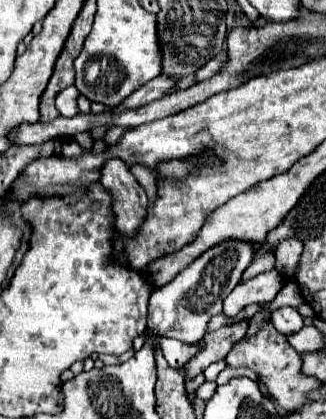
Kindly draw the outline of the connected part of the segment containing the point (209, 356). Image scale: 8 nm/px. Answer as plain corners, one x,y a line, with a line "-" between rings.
243,321
243,323
235,323
235,325
229,325
229,327
221,327
217,331
211,331
205,335
203,339
203,345
201,349
191,357
189,365
183,365
185,369
185,377
187,379
193,379
195,375
203,373
211,363
215,361
221,361
223,357
227,357
229,353
229,347
241,339
247,331
249,323

